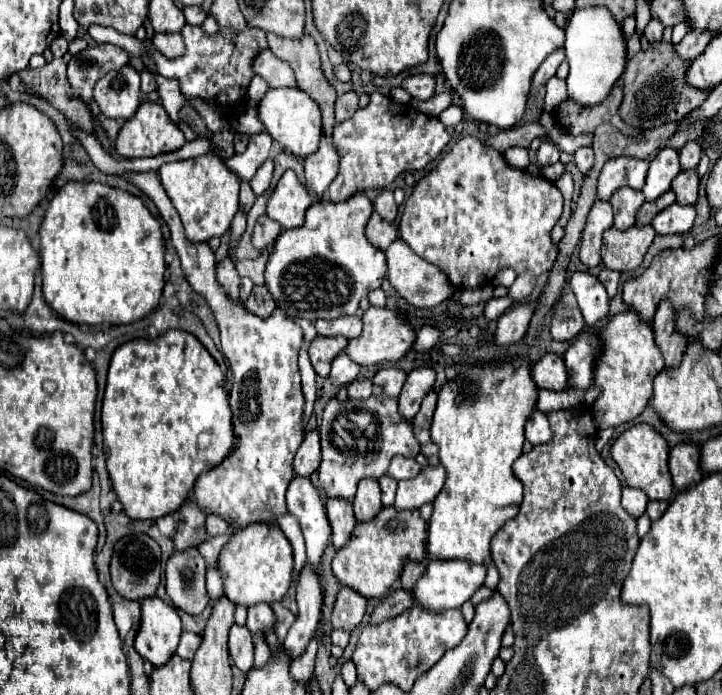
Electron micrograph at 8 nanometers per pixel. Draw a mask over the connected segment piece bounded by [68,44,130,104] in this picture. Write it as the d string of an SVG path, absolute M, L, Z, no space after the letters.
M112 44L90 46L84 52L72 56L68 64L68 80L74 92L84 104L92 100L92 88L98 78L106 76L110 70L120 70L130 62L130 54Z

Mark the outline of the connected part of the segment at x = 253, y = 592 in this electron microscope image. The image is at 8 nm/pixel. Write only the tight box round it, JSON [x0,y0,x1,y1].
[220,524,292,608]

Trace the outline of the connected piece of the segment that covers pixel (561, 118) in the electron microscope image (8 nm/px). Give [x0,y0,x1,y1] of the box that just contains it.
[552,82,642,136]

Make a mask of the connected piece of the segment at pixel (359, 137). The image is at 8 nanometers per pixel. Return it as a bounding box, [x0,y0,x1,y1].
[328,92,450,202]

